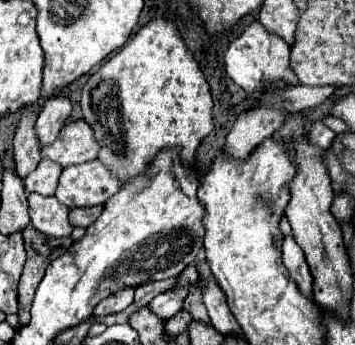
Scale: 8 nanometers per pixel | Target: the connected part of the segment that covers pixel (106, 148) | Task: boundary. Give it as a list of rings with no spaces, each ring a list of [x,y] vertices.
[[[166,19],[148,21],[120,51],[116,51],[106,63],[100,65],[94,75],[90,75],[88,83],[82,89],[80,107],[84,119],[90,123],[98,143],[102,145],[98,159],[108,169],[112,169],[120,183],[126,183],[132,177],[140,175],[162,147],[180,145],[182,163],[192,163],[200,141],[214,129],[212,95],[204,73],[200,71],[192,53],[186,49],[176,25]]]

